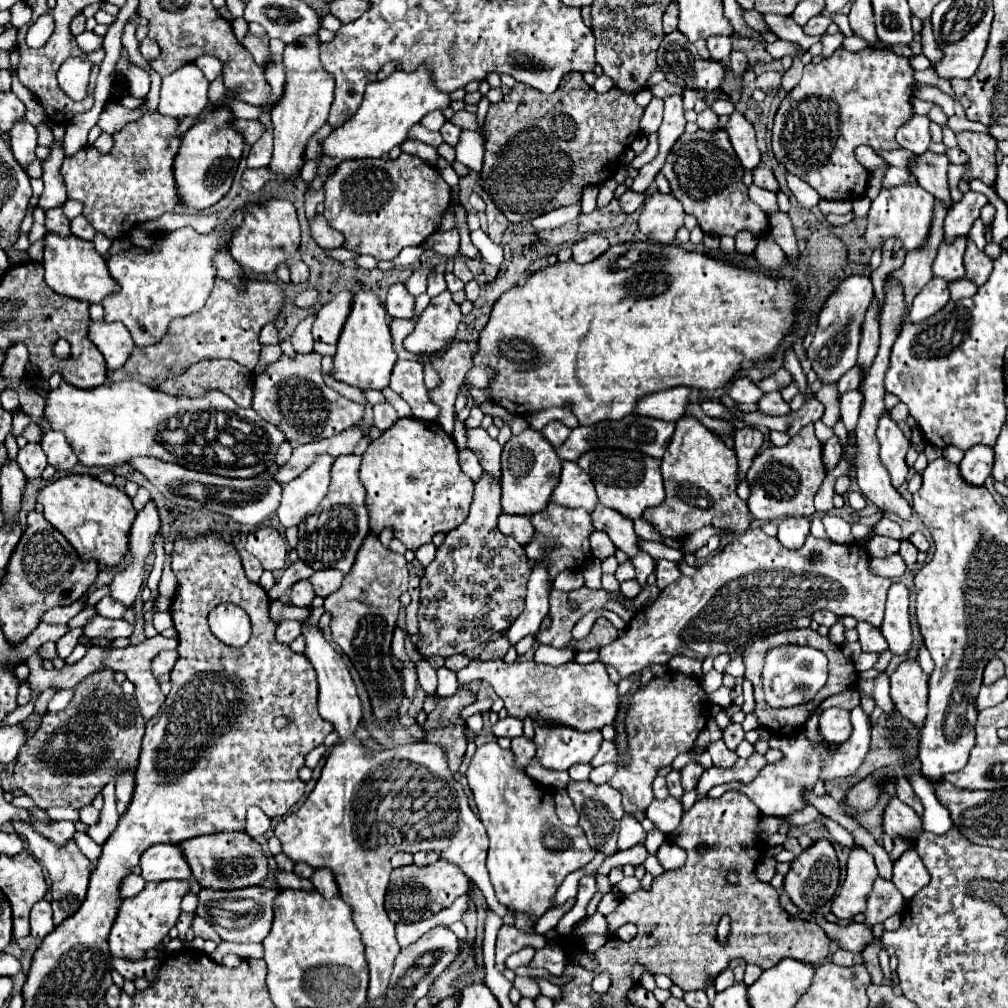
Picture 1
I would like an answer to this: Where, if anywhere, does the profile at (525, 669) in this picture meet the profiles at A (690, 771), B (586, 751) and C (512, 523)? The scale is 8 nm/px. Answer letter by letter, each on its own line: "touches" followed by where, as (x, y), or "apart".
A: apart
B: touches (568, 725)
C: apart

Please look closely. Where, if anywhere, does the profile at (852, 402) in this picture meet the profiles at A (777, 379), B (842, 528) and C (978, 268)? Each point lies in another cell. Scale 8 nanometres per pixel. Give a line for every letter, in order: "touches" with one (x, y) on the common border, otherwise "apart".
A: apart
B: apart
C: apart

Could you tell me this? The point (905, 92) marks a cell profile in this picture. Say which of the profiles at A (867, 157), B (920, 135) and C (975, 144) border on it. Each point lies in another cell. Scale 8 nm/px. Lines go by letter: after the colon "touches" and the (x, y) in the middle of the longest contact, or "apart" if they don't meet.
A: touches (858, 160)
B: touches (899, 128)
C: apart

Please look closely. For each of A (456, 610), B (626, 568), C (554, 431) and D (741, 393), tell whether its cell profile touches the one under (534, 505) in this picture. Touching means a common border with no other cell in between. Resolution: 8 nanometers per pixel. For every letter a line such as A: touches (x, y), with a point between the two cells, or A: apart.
A: touches (500, 496)
B: apart
C: touches (548, 440)
D: apart

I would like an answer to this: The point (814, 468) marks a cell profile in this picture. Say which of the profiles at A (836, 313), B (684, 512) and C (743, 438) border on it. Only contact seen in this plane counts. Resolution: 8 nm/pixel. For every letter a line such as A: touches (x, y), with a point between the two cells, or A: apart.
A: apart
B: touches (749, 509)
C: touches (750, 465)

